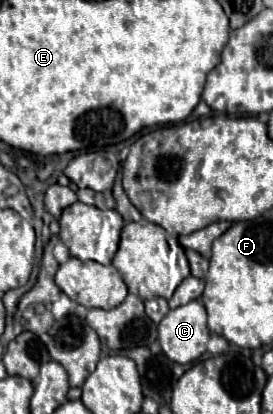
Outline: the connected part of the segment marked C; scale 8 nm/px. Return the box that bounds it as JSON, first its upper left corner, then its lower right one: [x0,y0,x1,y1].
[158,300,210,364]

